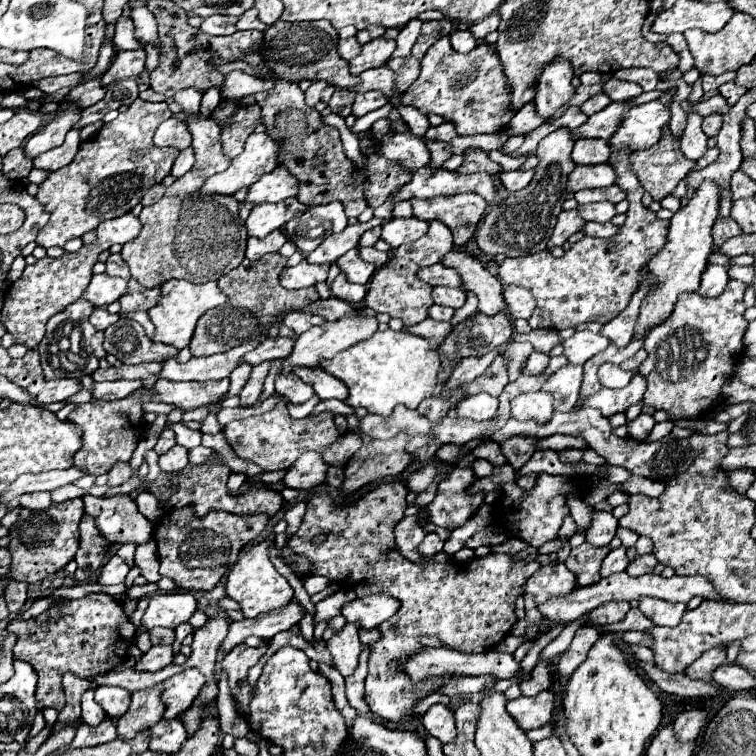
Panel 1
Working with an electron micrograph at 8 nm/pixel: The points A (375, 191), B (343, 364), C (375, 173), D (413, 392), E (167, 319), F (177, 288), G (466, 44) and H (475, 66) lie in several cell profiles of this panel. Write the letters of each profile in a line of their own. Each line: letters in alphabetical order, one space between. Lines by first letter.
A C
B D
E F
G
H

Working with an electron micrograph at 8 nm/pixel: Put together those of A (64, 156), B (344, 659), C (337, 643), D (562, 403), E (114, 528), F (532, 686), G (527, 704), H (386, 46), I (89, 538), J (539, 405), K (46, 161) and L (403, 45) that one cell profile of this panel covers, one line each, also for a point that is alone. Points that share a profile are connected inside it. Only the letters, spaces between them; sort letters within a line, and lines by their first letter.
A K
B C
D
E
F
G
H
I
J
L

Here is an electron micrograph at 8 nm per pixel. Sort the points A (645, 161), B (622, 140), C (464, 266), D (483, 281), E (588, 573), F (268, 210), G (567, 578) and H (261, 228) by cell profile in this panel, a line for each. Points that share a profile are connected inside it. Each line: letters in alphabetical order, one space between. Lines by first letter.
A
B
C D
E
F H
G

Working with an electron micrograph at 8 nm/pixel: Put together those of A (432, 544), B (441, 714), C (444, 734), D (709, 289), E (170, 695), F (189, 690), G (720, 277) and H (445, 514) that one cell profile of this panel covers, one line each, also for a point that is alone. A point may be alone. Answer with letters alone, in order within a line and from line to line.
A
B C
D G
E F
H

